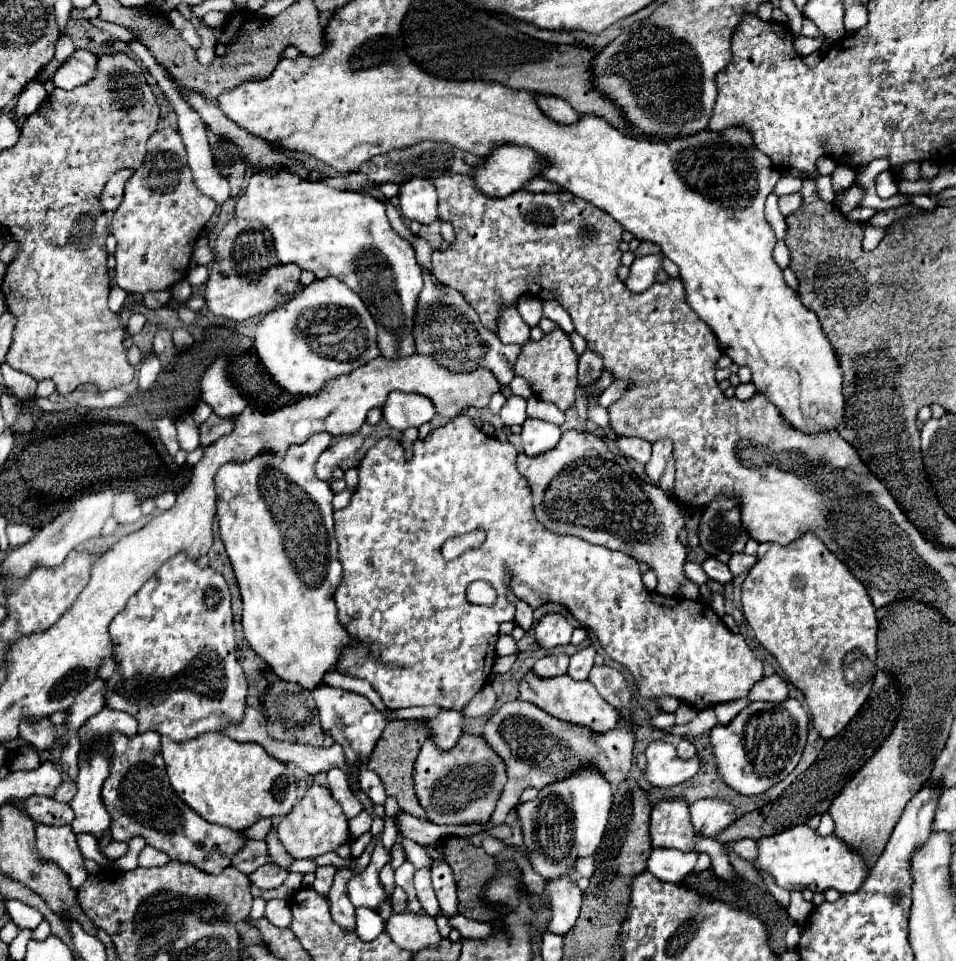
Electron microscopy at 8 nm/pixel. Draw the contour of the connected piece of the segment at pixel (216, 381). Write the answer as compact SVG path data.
M217 357L201 379L201 399L221 417L237 417L247 401L229 379L229 359Z

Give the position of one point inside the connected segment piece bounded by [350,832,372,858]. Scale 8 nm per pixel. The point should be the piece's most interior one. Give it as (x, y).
(358, 847)

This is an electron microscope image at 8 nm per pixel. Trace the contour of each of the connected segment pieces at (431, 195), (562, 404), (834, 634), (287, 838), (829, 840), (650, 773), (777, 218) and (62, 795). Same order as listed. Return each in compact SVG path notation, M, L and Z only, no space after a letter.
M411 177L399 187L399 207L403 217L419 223L437 219L437 191L427 177Z
M555 329L553 333L545 335L541 341L529 339L523 345L521 355L515 363L515 375L523 377L531 385L533 395L537 399L555 403L561 411L571 407L575 401L575 387L577 387L577 355L571 349L567 333Z
M809 531L787 547L771 543L767 555L751 567L743 581L741 605L757 641L779 661L789 681L805 695L819 735L829 739L841 733L865 703L877 673L877 617L867 589Z
M309 787L303 799L291 809L291 813L281 819L281 823L277 825L277 835L295 859L305 859L323 855L327 851L335 851L339 845L347 841L349 833L347 819L339 803L331 797L331 791L327 787Z
M807 823L795 825L771 837L763 837L761 841L757 841L757 849L759 849L759 857L753 865L773 875L777 885L787 891L791 889L811 889L811 891L837 889L839 893L853 893L863 885L863 881L867 879L871 871L865 857L853 851L835 833L823 837L815 829L811 829Z
M651 741L645 749L647 755L647 779L653 787L671 787L679 785L701 771L703 757L695 755L691 759L681 759L675 747L667 741Z
M771 193L771 195L767 197L767 203L765 203L765 219L767 219L767 223L773 227L777 239L783 239L785 229L787 229L787 223L785 223L785 217L781 215L781 211L779 211L777 195L775 195L775 193Z
M65 779L65 781L59 785L59 789L57 789L57 793L55 793L55 797L53 797L53 799L69 803L69 801L75 797L75 793L77 793L77 785L75 785L75 781Z

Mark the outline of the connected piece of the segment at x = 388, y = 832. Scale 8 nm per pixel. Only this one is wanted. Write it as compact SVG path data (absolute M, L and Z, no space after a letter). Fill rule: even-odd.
M383 819L384 830L382 834L382 844L390 851L397 838L397 828L394 819Z

